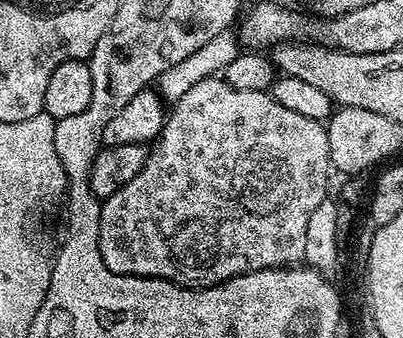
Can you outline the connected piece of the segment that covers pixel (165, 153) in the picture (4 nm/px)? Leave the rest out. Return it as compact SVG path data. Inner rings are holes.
M221 76L199 80L199 84L193 85L185 95L179 96L177 102L172 103L139 176L135 176L135 180L127 180L123 188L102 201L97 243L103 256L103 264L107 264L107 268L111 268L111 272L116 274L162 278L177 286L183 286L186 290L202 290L247 272L275 270L300 263L307 248L307 220L311 220L311 212L315 212L315 208L319 208L319 204L327 196L328 190L325 189L329 186L329 174L331 175L330 156L331 144L327 140L327 126L324 121L316 122L283 107L269 92L246 92L231 88L231 84L227 84Z

